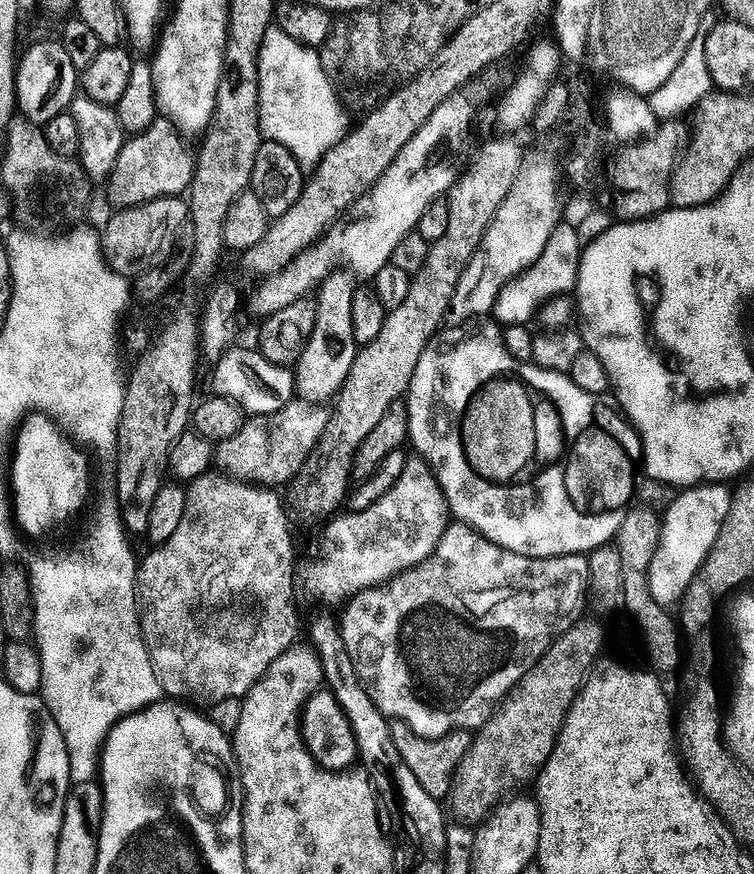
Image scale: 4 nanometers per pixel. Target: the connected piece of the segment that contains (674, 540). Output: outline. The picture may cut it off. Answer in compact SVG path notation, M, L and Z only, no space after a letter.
M723 483L692 486L684 492L662 516L660 545L648 571L650 594L659 604L676 604L695 585L698 575L707 562L708 554L718 542L727 516L733 505L733 493L728 493Z

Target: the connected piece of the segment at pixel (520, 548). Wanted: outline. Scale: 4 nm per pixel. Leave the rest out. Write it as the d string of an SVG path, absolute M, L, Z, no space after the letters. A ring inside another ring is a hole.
M499 335L476 336L445 352L425 352L406 393L411 447L416 447L421 456L419 459L440 483L442 494L448 500L449 513L459 523L520 557L549 560L555 556L591 554L596 548L611 545L620 535L620 527L622 522L626 522L630 506L622 506L624 512L621 516L600 520L578 516L566 500L566 481L564 476L558 476L555 462L546 468L546 475L552 480L552 496L539 495L535 490L520 492L520 480L492 478L478 468L472 468L470 462L464 462L462 447L467 439L468 424L474 418L466 404L470 402L474 410L481 411L484 406L474 400L482 390L482 384L500 372L514 372L517 368L518 362L506 350Z

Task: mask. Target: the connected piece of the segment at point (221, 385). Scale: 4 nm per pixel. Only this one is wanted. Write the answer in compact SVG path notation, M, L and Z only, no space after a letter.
M235 347L216 365L211 393L228 397L243 405L245 413L255 416L271 416L293 403L296 391L296 376L289 368L278 367L261 356L255 349Z

